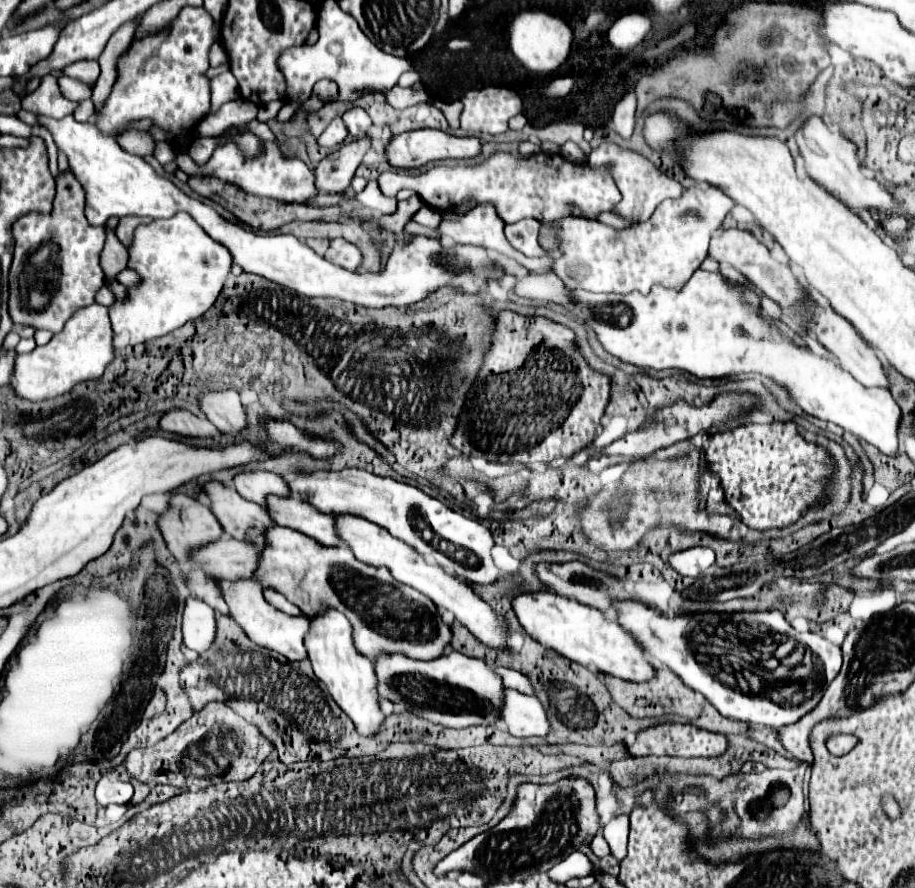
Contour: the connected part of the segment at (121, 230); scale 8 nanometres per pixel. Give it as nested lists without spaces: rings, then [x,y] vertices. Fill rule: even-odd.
[[[124,217],[120,219],[118,227],[116,227],[116,237],[122,241],[122,245],[128,249],[130,247],[130,241],[134,237],[134,231],[138,225],[142,223],[150,223],[152,219],[140,219],[140,217]]]

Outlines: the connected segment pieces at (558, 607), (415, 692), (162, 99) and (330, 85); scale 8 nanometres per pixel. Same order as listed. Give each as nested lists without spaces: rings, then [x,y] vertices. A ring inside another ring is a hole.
[[[546,591],[520,593],[512,599],[512,605],[518,621],[536,641],[562,653],[564,657],[570,657],[590,671],[608,673],[634,683],[654,679],[654,665],[642,651],[642,645],[638,645],[638,641],[634,641],[634,635],[626,633],[626,629],[622,629],[618,621],[606,619],[602,611]]]
[[[458,651],[434,661],[416,661],[404,655],[382,655],[376,659],[380,697],[406,707],[432,723],[452,729],[474,725],[494,725],[504,705],[502,677],[484,659],[466,657]]]
[[[184,7],[178,19],[174,19],[166,31],[154,37],[144,37],[142,41],[132,41],[130,49],[118,63],[118,79],[106,101],[106,107],[98,115],[96,127],[106,135],[118,135],[128,121],[150,117],[174,139],[184,139],[190,135],[192,131],[184,129],[192,129],[210,109],[210,83],[208,77],[204,77],[204,71],[208,69],[208,51],[218,37],[220,27],[204,7]]]
[[[322,79],[322,81],[318,81],[316,85],[314,85],[314,93],[318,93],[324,101],[336,101],[336,95],[338,95],[338,85],[334,85],[334,81],[326,81],[326,79]]]

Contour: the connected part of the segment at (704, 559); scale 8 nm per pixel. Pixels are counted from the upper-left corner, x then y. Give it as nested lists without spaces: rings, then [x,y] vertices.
[[[692,547],[692,549],[670,555],[670,565],[680,575],[694,577],[694,579],[702,579],[708,567],[712,567],[714,563],[716,563],[716,555],[708,547]]]

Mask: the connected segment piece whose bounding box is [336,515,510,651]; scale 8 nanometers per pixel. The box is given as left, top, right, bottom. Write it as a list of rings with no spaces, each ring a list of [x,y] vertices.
[[[340,515],[340,517],[336,517],[336,523],[338,523],[340,537],[352,549],[356,559],[360,559],[360,561],[364,561],[368,565],[374,565],[374,567],[388,567],[396,581],[400,581],[400,583],[404,583],[408,587],[414,587],[416,591],[430,597],[438,607],[444,607],[450,613],[454,613],[454,617],[480,643],[484,643],[484,645],[488,645],[492,649],[498,649],[498,651],[510,651],[510,645],[508,645],[510,623],[508,623],[508,619],[502,613],[494,611],[480,595],[476,595],[474,589],[466,581],[446,573],[440,565],[432,565],[432,563],[424,561],[424,557],[420,553],[416,553],[416,549],[410,549],[410,545],[406,545],[404,541],[398,541],[396,537],[392,537],[386,529],[382,529],[382,527],[362,519],[362,517]]]

